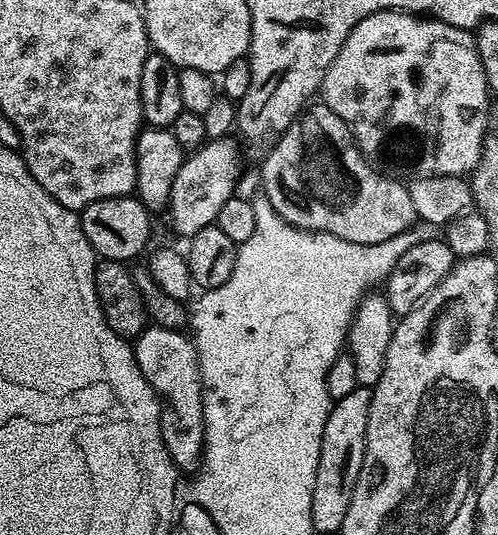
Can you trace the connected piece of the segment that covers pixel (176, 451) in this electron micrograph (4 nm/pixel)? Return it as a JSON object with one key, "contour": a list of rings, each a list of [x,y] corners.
{"contour":[[[147,326],[133,341],[132,347],[144,378],[154,387],[164,405],[160,412],[162,441],[170,461],[178,470],[197,469],[204,460],[206,411],[202,401],[202,375],[193,339],[177,328]]]}

